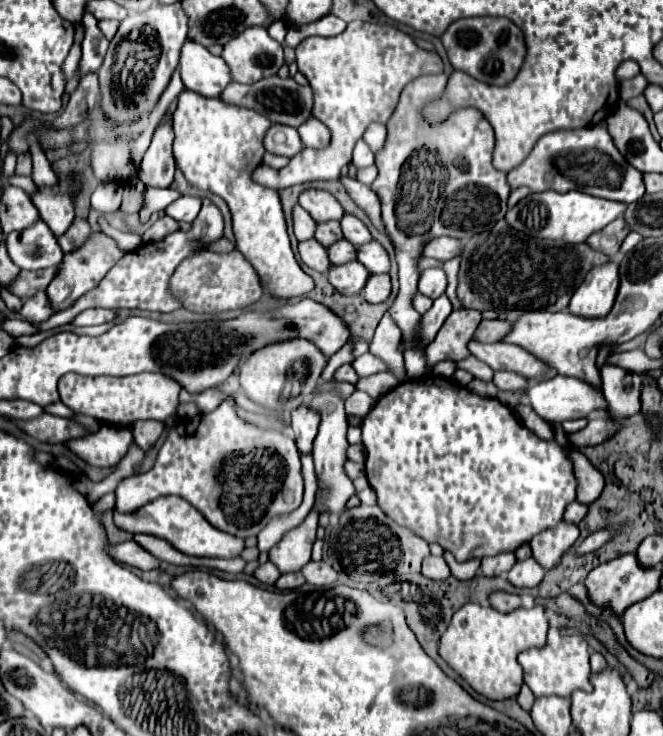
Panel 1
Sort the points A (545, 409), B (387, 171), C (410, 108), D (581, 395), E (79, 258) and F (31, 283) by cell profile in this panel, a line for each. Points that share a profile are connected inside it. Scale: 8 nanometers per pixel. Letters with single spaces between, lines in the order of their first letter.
A D
B C
E
F

